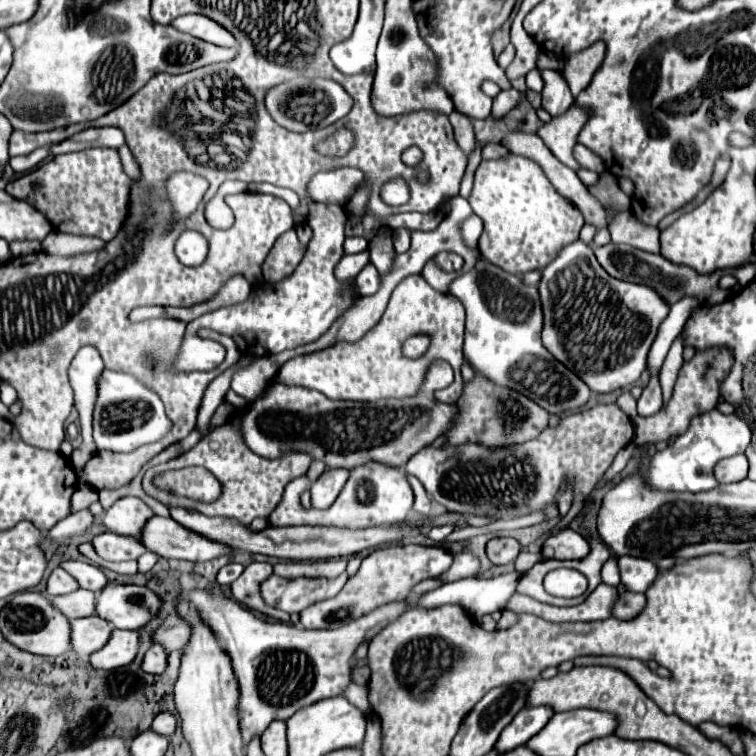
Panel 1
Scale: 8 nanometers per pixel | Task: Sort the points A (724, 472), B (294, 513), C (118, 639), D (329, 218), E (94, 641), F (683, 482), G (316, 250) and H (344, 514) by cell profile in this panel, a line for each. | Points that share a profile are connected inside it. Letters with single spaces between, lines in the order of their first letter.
A
B H
C
D G
E
F

